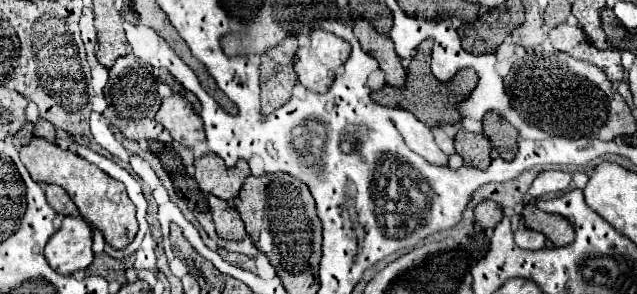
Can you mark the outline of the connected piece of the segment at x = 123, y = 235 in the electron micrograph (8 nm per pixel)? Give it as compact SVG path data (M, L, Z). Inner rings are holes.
M32 137L32 141L20 149L20 159L26 165L26 169L34 181L56 183L62 189L66 189L66 193L76 203L80 215L86 221L94 223L102 231L104 239L114 249L122 249L134 239L134 235L138 231L136 207L130 201L124 185L120 185L120 181L116 181L110 175L106 175L104 171L96 169L96 165L88 163L84 157L80 157L68 149L60 149L56 143L50 143L40 137Z

